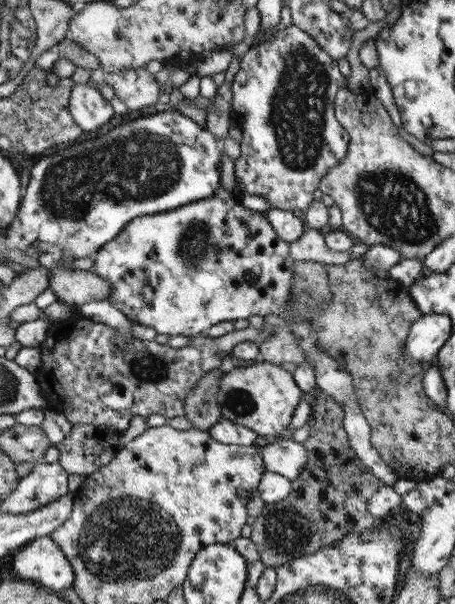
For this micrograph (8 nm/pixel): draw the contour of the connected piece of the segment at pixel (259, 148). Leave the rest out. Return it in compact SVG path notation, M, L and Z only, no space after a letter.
M294 24L276 31L265 43L253 46L244 54L232 83L233 124L240 127L243 135L241 154L234 161L236 182L241 191L265 197L271 207L300 209L306 213L320 181L348 150L348 133L336 119L334 105L338 90L345 85L346 78L340 72L337 60Z

